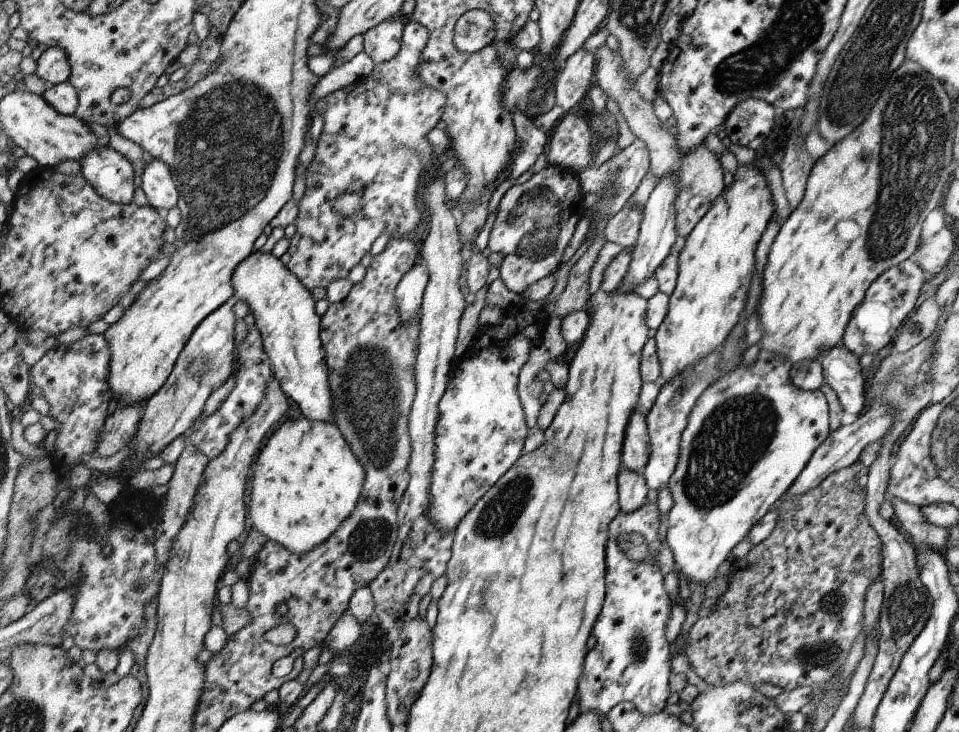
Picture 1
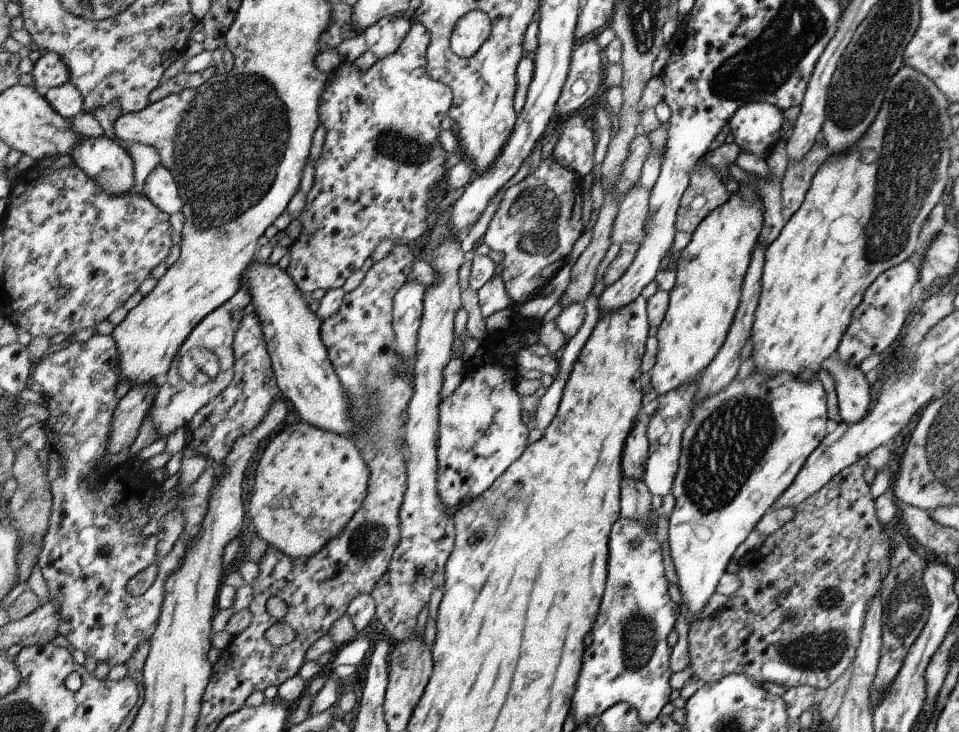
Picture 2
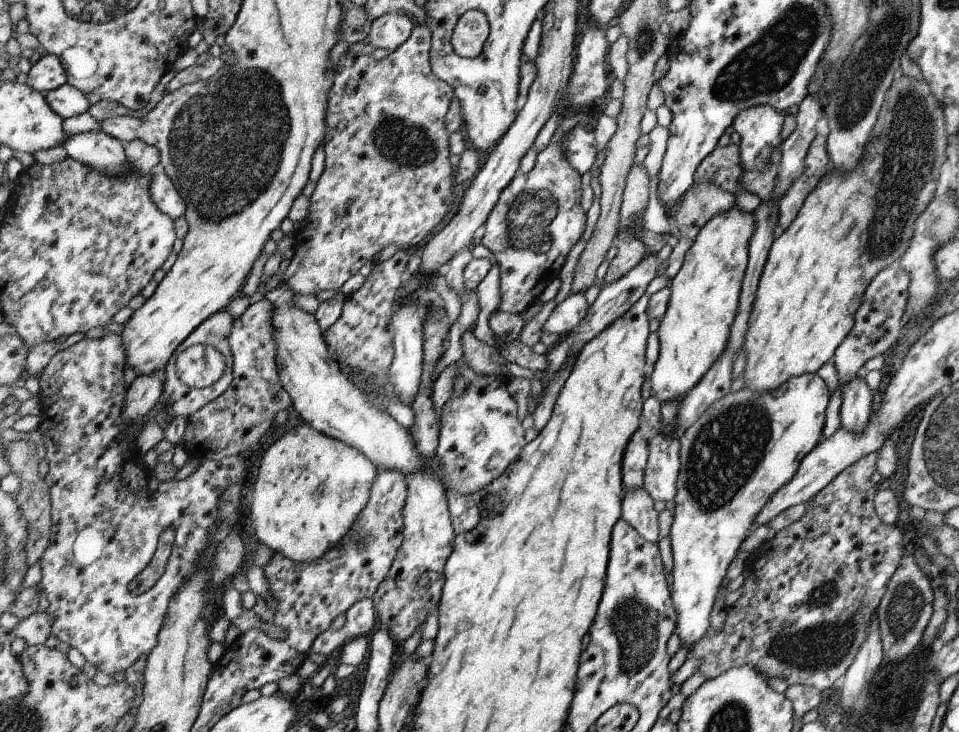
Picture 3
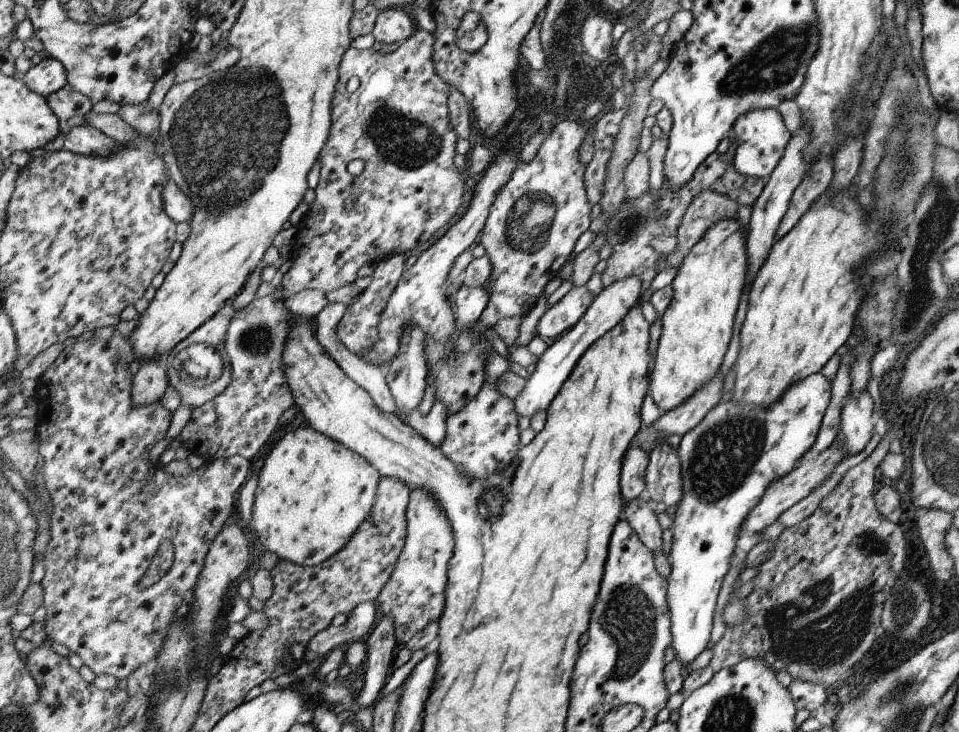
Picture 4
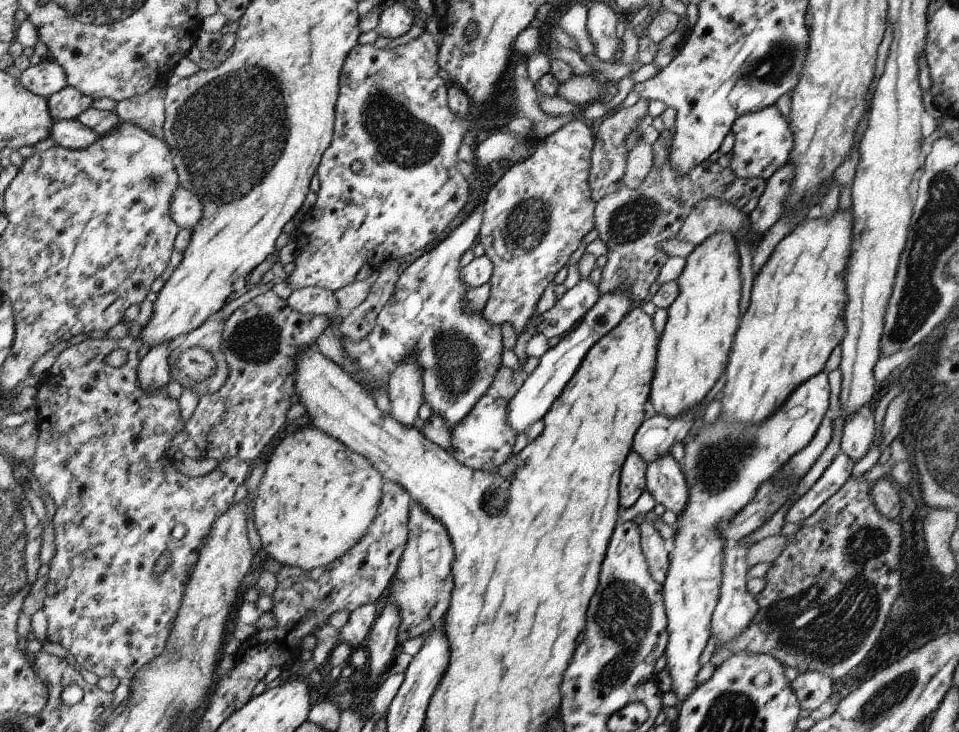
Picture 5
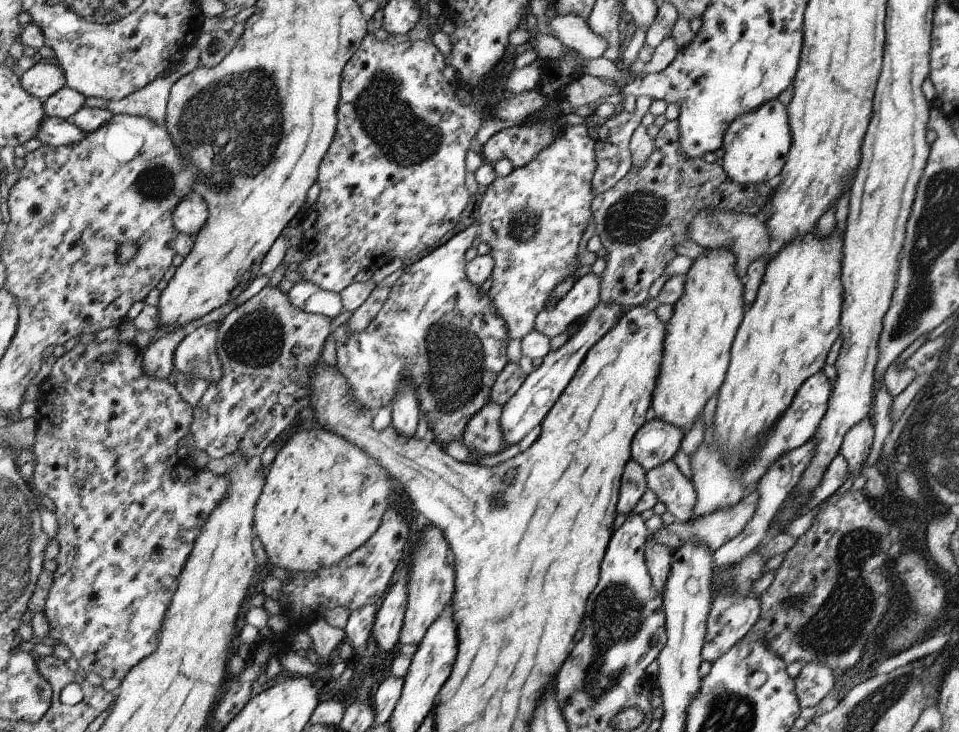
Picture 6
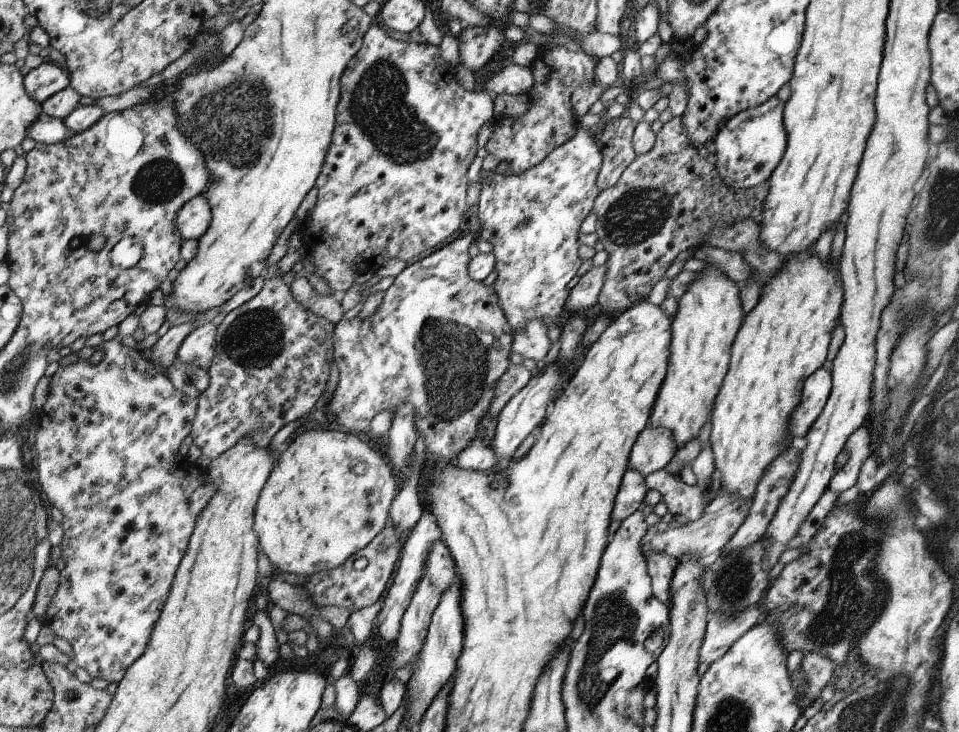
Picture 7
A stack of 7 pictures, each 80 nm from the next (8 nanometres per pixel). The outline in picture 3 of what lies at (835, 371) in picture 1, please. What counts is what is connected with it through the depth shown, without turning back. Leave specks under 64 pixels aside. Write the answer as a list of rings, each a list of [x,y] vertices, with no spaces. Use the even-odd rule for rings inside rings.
[[[864,373],[857,374],[848,380],[841,394],[841,426],[849,431],[863,431],[873,414],[872,399],[874,392],[870,390]]]

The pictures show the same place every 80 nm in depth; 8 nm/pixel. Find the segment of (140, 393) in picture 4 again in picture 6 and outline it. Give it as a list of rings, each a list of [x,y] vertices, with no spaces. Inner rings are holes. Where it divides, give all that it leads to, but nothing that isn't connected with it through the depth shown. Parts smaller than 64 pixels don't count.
[[[170,328],[166,336],[156,339],[148,346],[142,360],[146,363],[146,374],[158,380],[167,380],[174,371],[174,353],[176,347],[185,339],[190,329]]]

